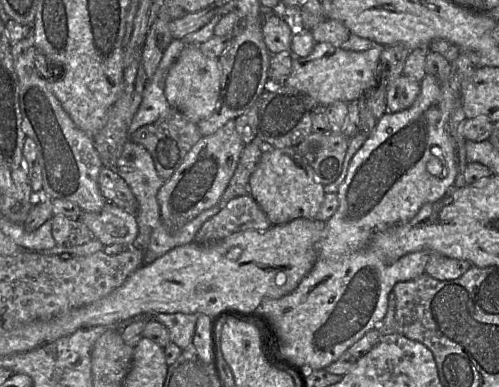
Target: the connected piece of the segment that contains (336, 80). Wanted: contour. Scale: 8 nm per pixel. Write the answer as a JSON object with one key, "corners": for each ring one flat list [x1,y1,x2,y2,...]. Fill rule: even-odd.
{"corners":[[327,42,316,43,308,56,293,57,292,71,284,85,310,95,320,107,327,107,336,101,349,104,377,84,380,55,383,49,383,45,376,44,367,51,356,52,335,47]]}

